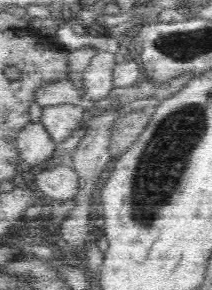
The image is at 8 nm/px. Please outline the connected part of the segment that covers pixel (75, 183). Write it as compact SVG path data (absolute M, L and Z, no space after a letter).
M58 166L44 170L35 177L37 186L52 200L66 202L79 190L79 177L73 168Z

